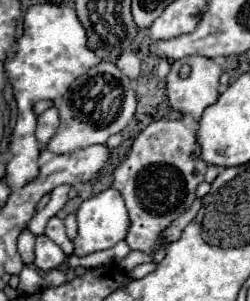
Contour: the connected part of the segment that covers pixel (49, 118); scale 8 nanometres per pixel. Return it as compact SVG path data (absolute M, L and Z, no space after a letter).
M50 108L44 114L40 114L38 128L36 128L36 138L42 146L46 146L48 138L52 138L52 134L56 134L56 126L60 126L60 116L58 116L56 108Z

